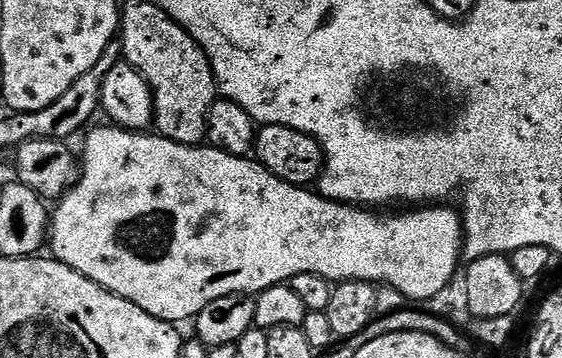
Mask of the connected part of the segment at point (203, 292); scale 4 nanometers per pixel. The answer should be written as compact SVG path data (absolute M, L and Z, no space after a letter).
M93 127L83 137L85 138L84 156L82 152L82 163L79 165L80 176L76 179L76 183L60 197L55 205L56 212L54 208L50 216L51 255L106 290L134 302L134 306L138 306L143 312L159 320L191 321L205 306L214 302L214 298L226 298L230 294L259 294L276 284L288 284L298 274L318 274L330 282L361 280L367 284L387 286L401 292L405 301L408 302L432 300L439 292L447 290L448 283L456 276L456 267L462 264L464 225L455 207L424 206L419 210L397 211L400 212L397 216L379 216L376 213L379 211L369 210L364 206L342 204L338 200L328 200L325 196L321 196L319 191L286 182L270 174L270 170L266 170L252 158L231 156L211 146L179 144L159 134L141 134L127 132L125 128L107 127Z

